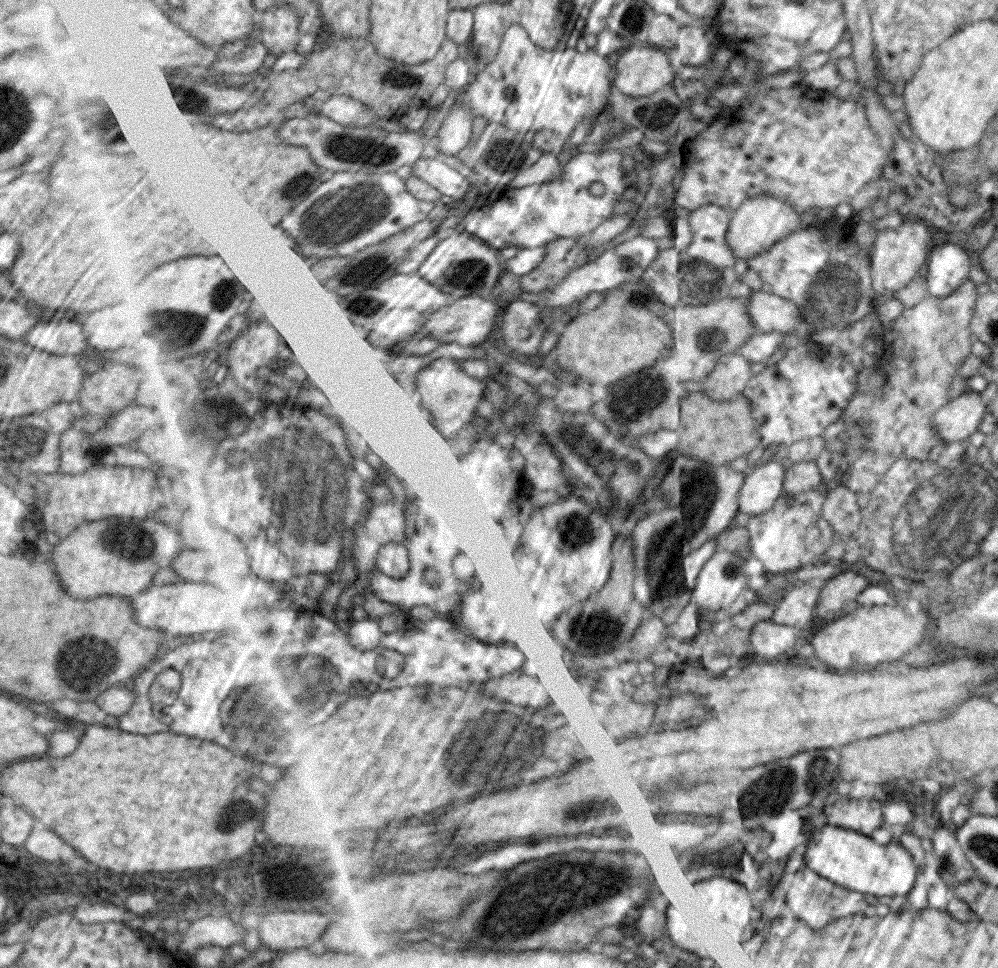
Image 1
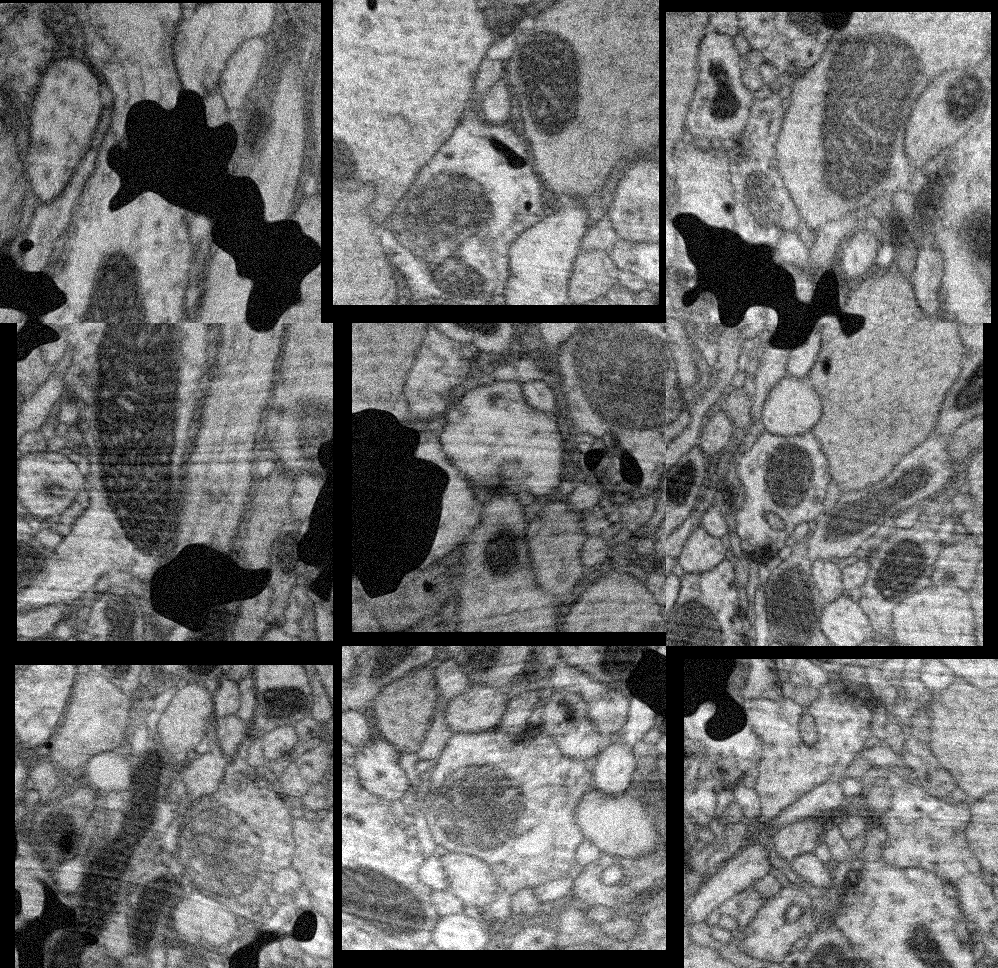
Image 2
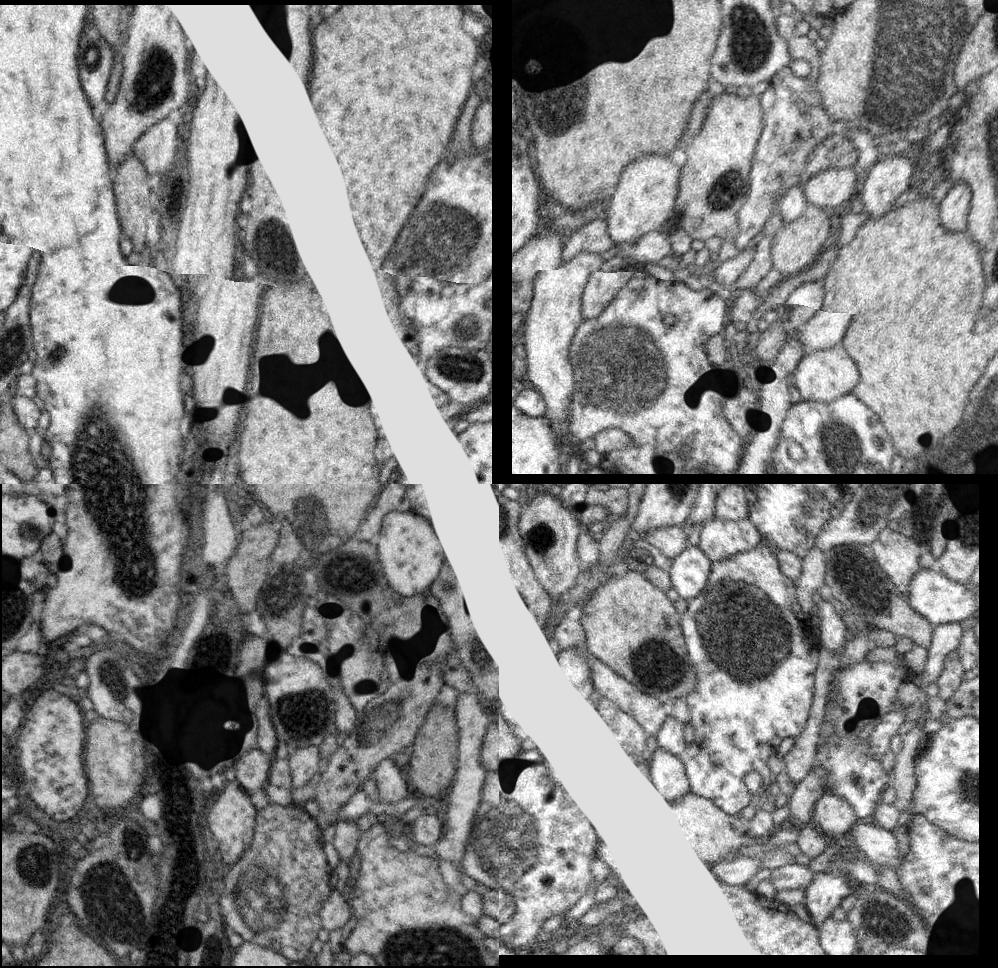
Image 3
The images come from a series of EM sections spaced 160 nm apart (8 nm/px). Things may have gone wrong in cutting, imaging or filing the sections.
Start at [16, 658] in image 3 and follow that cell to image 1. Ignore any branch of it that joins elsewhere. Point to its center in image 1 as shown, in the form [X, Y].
[864, 815]

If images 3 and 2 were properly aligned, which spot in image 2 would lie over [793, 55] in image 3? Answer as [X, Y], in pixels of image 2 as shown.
[758, 116]

